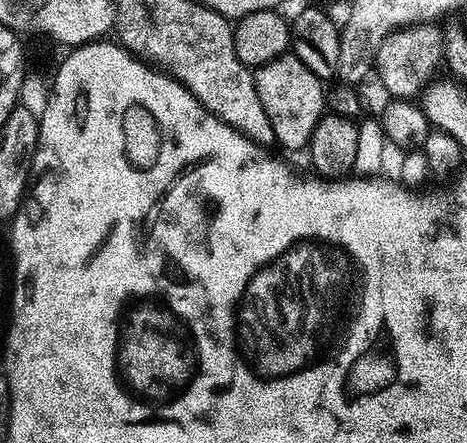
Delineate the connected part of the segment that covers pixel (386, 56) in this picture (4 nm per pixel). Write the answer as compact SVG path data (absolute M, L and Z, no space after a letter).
M435 22L415 23L413 27L401 27L399 31L391 31L382 41L382 45L376 51L374 71L377 76L380 74L380 83L389 91L389 96L397 100L415 100L436 79L436 70L441 69L444 62L445 37L445 32L439 31L436 27L439 26Z

